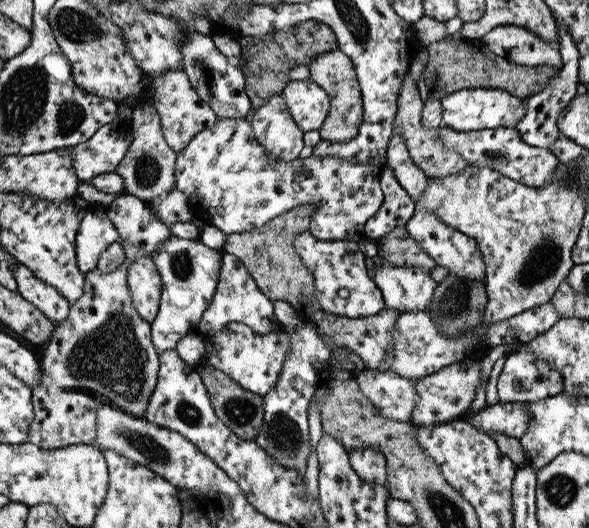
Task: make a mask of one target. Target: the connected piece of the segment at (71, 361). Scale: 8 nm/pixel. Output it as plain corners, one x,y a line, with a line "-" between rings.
117,240
117,244
121,244
123,252
125,252
125,260
113,270
113,272
101,272
101,270
93,270
89,272
89,276
85,276
85,290
83,290
83,296
77,298
75,302
71,302
71,308
69,308
69,316
61,322
61,324
55,324
55,332
53,336
45,342
41,354
39,354
39,382
37,386
33,388
33,412
35,412
35,418
33,418
33,424
29,426
29,444
33,446
41,446
45,450
57,450
57,448
65,448
65,446
73,446
73,444
81,444
81,446
89,446
95,438
95,426
97,426
97,400
93,396
85,396
85,394
77,394
77,392
59,392
57,390
99,390
101,396
107,396
111,400
111,404
115,404
115,408
119,408
121,412
127,412
131,414
133,418
143,418
145,410
149,408
149,398
153,398
153,390
157,390
157,382
159,382
159,376
161,376
161,356
153,344
153,334
151,334
151,322
143,320
139,316
139,312
133,308
133,300
131,300
131,292
129,292
129,286
127,286
127,270
129,266
133,266
133,262
137,262
139,258
147,258
149,252
143,250
143,248
137,248
135,244
127,242
127,240

